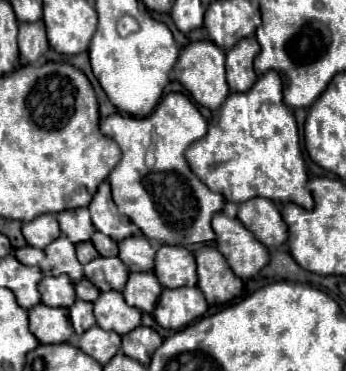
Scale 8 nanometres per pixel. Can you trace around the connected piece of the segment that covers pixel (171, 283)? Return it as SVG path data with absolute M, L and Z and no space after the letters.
M162 245L156 251L154 275L162 283L162 287L192 287L198 281L194 255L180 245Z

